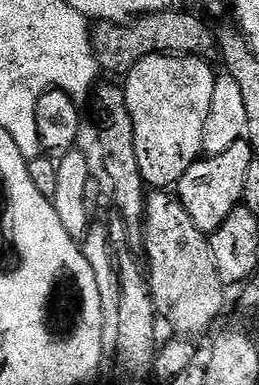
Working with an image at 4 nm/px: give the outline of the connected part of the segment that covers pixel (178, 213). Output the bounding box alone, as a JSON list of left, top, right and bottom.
[142,191,226,335]

